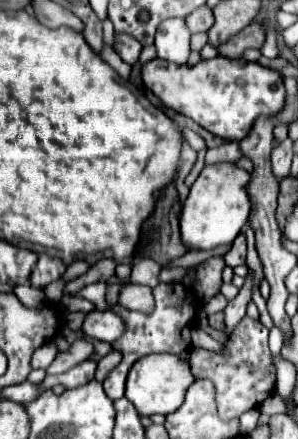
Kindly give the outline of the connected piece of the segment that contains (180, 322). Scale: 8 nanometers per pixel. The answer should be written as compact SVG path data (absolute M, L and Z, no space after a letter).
M99 281L99 283L87 285L79 293L73 293L73 297L89 299L89 301L93 301L97 305L97 309L111 309L111 311L119 313L123 317L123 321L127 323L127 331L125 331L123 337L131 337L131 349L123 351L121 363L103 381L105 393L115 401L115 399L123 397L127 371L137 359L141 359L143 355L155 355L155 353L181 353L181 351L187 351L191 347L189 333L191 333L191 321L195 317L195 295L191 297L191 293L187 293L187 289L181 283L161 283L161 285L157 285L153 289L155 309L151 313L139 313L139 311L127 311L127 309L123 309L119 305L107 307L105 289L107 289L107 285Z

